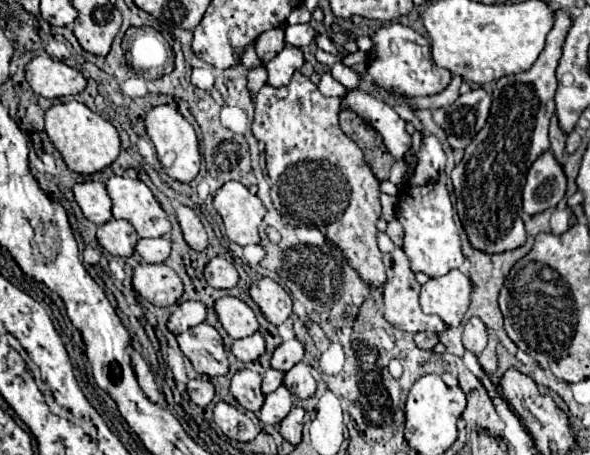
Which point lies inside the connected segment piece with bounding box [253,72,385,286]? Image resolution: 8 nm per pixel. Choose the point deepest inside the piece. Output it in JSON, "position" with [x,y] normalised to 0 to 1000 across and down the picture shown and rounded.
{"position":[507,275]}

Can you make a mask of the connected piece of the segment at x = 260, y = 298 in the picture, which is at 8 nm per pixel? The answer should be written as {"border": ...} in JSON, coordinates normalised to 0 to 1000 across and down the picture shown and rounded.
{"border":[[[442,611],[425,629],[422,646],[436,664],[442,686],[453,695],[453,703],[466,716],[480,712],[497,686],[493,651],[463,611]]]}

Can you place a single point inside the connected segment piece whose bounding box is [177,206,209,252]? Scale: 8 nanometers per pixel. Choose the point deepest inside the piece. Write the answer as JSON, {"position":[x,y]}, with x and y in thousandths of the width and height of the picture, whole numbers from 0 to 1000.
{"position":[327,505]}

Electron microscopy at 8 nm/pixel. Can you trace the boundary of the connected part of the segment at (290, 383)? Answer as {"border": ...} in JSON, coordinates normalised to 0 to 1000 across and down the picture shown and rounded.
{"border":[[[517,796],[500,800],[500,809],[493,809],[493,813],[483,822],[480,844],[483,844],[503,875],[524,875],[524,870],[534,866],[534,853],[537,853],[534,831],[527,826],[527,804],[517,800]]]}

